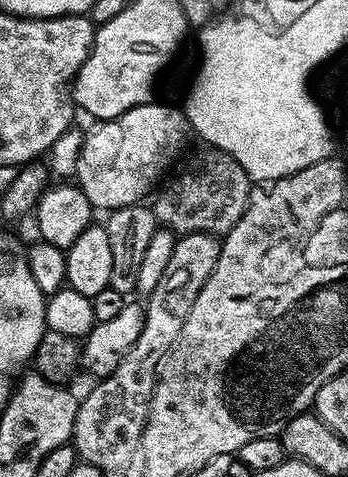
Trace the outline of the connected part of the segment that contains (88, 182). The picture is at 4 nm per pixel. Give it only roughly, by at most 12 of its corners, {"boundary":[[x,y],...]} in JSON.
{"boundary":[[151,100],[83,131],[74,178],[93,209],[141,203],[190,136]]}

